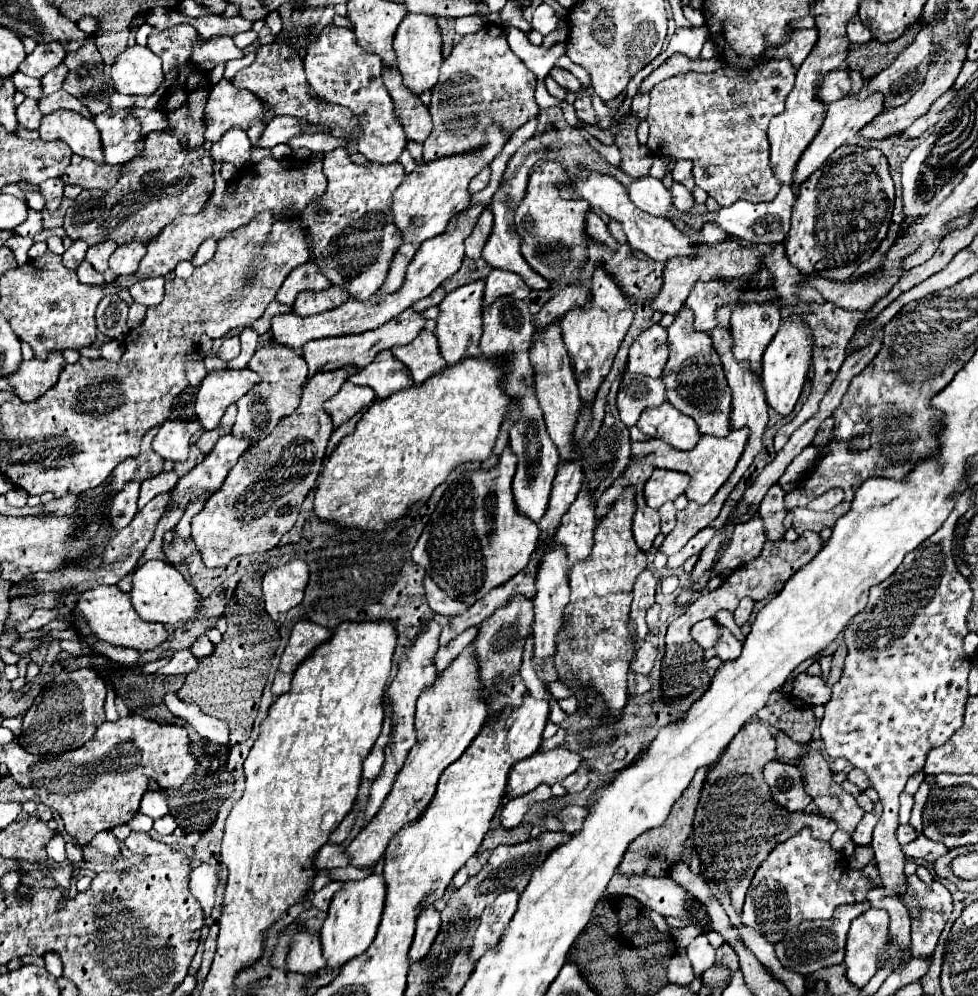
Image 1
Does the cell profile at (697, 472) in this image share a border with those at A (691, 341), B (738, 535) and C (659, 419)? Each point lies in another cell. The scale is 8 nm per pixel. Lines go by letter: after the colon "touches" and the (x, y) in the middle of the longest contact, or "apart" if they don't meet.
A: touches (717, 436)
B: apart
C: touches (675, 446)

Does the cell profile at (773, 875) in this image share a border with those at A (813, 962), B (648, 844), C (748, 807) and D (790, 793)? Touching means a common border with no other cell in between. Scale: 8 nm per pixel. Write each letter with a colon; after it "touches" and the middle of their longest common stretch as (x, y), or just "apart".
A: touches (813, 919)
B: apart
C: touches (784, 841)
D: apart

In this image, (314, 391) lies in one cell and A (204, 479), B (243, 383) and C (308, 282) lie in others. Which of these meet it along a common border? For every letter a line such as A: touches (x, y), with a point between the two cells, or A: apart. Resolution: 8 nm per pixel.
A: touches (228, 471)
B: apart
C: apart

